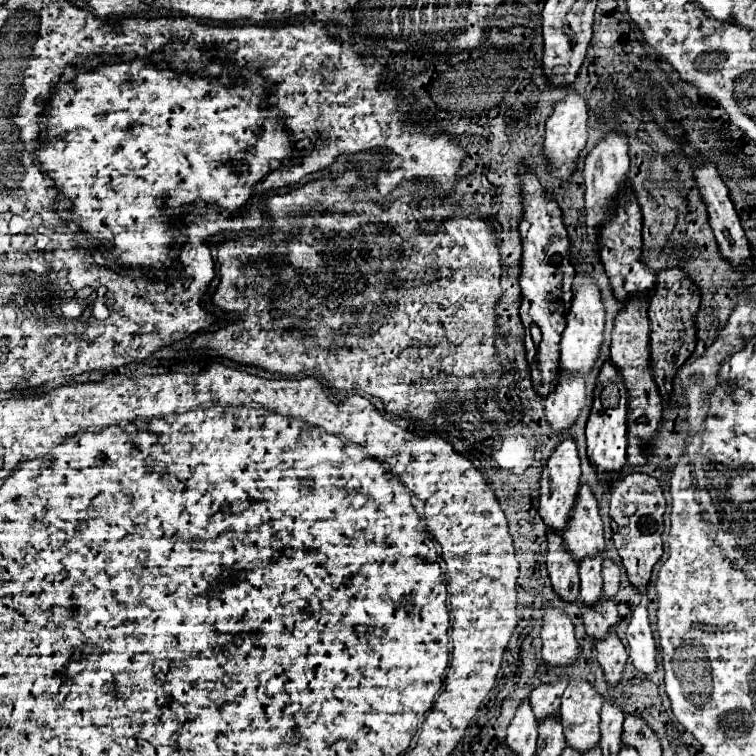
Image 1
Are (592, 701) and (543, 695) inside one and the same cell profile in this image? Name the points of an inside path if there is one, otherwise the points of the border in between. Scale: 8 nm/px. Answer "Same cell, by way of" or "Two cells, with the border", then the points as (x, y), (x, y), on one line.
Two cells, with the border (559, 719), (559, 715), (561, 715), (561, 699), (568, 682)

